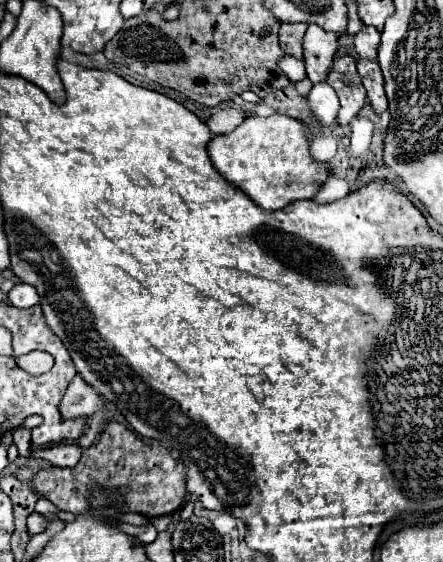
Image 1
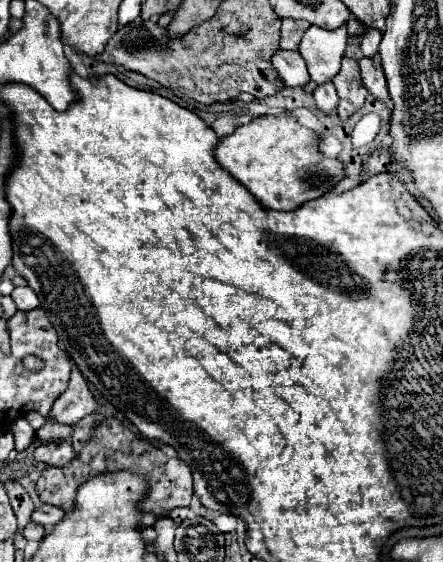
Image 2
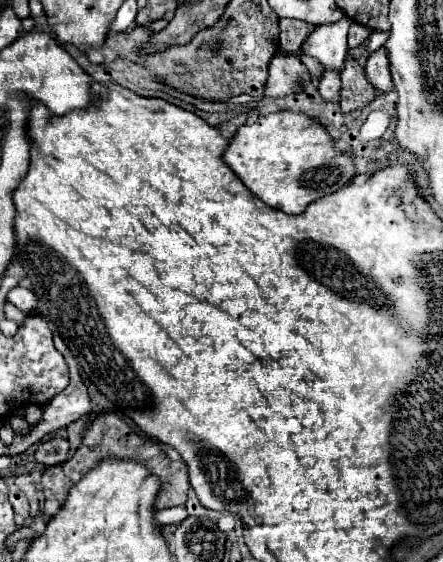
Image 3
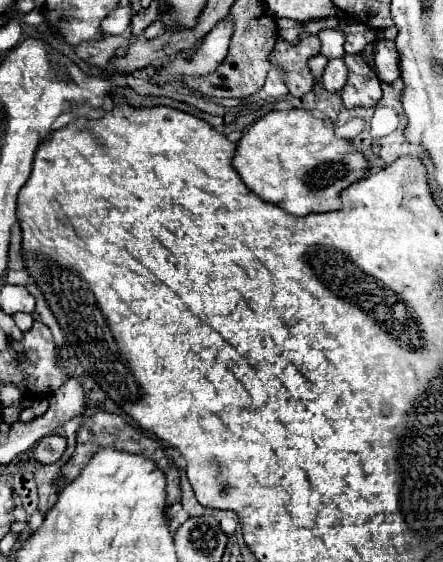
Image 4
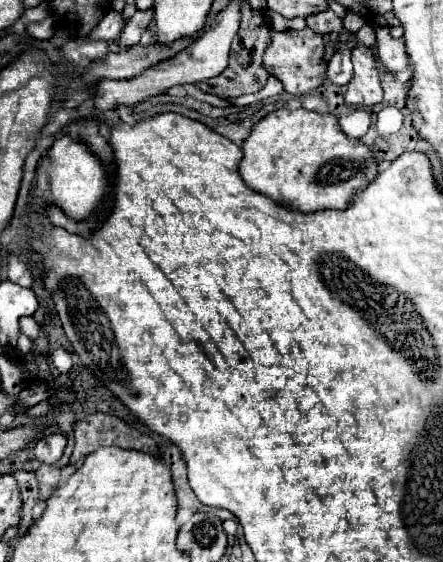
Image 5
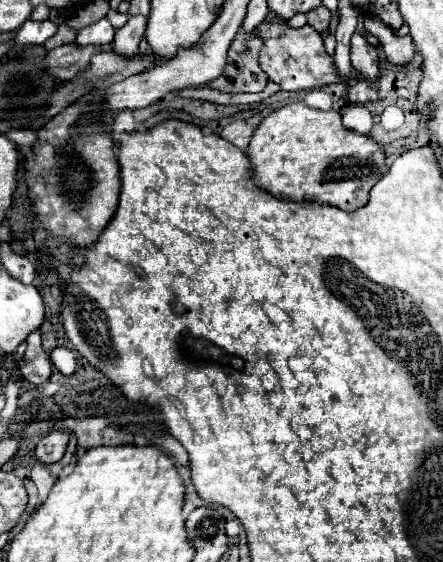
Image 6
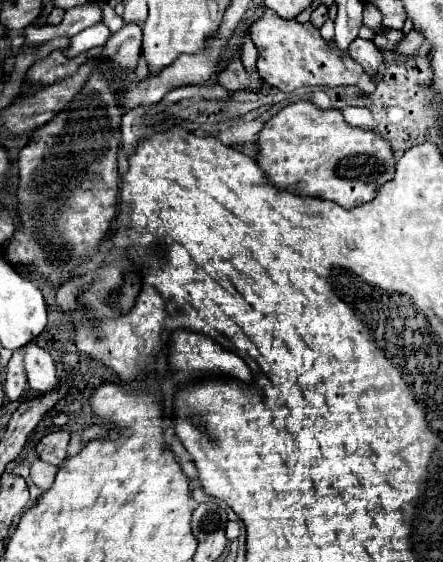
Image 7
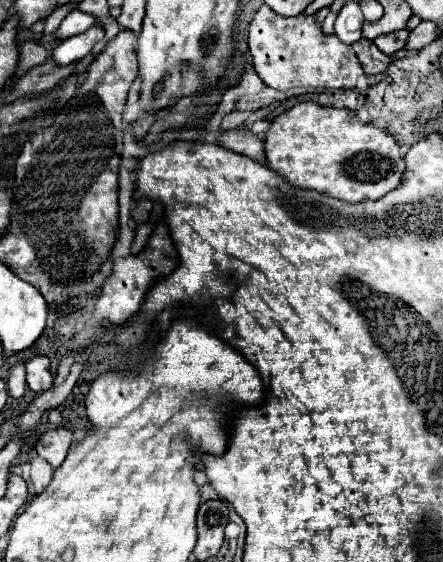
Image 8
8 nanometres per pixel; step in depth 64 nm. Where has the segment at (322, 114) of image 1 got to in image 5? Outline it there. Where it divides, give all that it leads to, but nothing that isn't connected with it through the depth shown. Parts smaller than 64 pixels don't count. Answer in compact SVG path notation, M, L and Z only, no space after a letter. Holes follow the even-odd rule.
M340 34L340 50L332 56L326 68L326 80L336 86L346 86L352 78L352 62L350 62L350 50L346 48L346 36Z

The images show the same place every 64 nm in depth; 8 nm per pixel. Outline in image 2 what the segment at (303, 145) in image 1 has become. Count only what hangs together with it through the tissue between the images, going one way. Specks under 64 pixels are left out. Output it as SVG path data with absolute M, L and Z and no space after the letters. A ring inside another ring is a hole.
M278 114L278 116L264 116L254 118L248 124L238 126L230 136L220 138L220 144L214 148L216 162L232 176L236 178L246 190L264 206L270 210L292 210L308 200L324 196L328 190L336 186L336 182L344 176L342 162L328 160L318 152L318 134L314 130L308 130L298 124L296 118L290 114Z

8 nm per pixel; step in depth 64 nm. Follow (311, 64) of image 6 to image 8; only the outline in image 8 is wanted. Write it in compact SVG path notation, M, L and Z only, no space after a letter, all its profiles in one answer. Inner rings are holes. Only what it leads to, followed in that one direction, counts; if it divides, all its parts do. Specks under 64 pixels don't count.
M266 4L260 6L250 22L248 46L258 76L276 90L292 88L354 88L356 78L362 74L362 66L352 46L342 44L336 36L324 36L314 16L284 18L270 10Z

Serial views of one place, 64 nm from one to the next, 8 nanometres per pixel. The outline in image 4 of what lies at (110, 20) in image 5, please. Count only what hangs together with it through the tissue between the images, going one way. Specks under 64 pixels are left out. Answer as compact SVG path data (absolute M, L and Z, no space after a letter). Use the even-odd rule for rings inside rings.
M130 4L124 6L124 8L116 8L102 22L102 32L114 34L114 36L124 34L130 28L130 20L132 20L132 6Z

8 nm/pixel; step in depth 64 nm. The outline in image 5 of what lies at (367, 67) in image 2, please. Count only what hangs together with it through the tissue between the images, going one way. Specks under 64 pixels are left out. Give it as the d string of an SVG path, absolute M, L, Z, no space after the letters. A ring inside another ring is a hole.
M376 26L376 50L378 50L378 58L384 64L386 72L390 74L398 74L402 72L402 68L408 66L408 54L404 50L404 40L394 40L388 34L388 28Z

